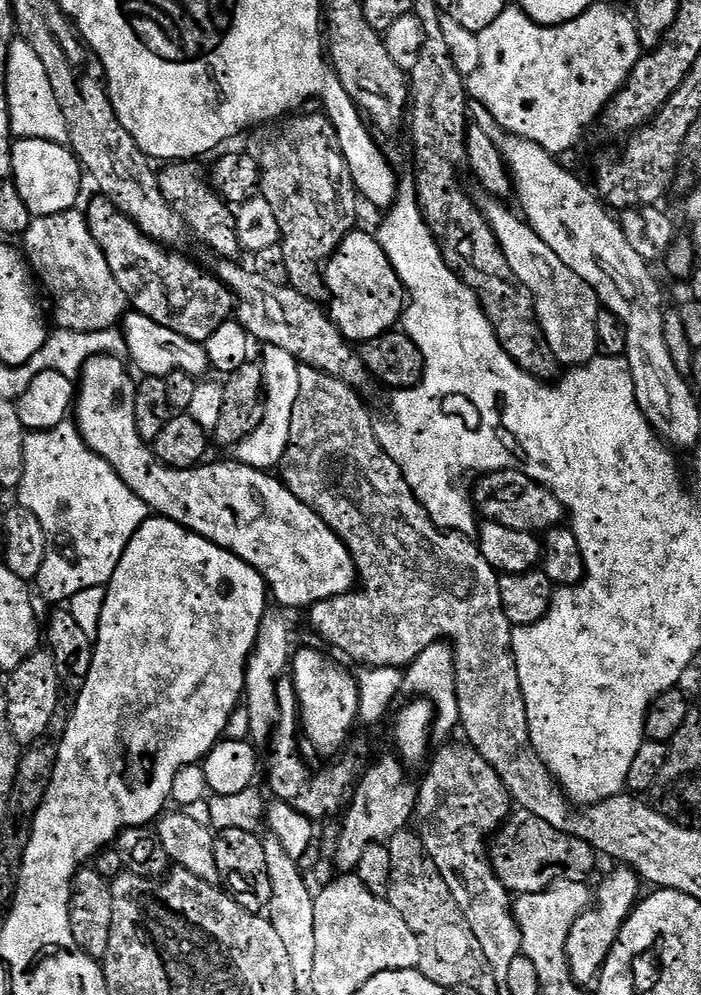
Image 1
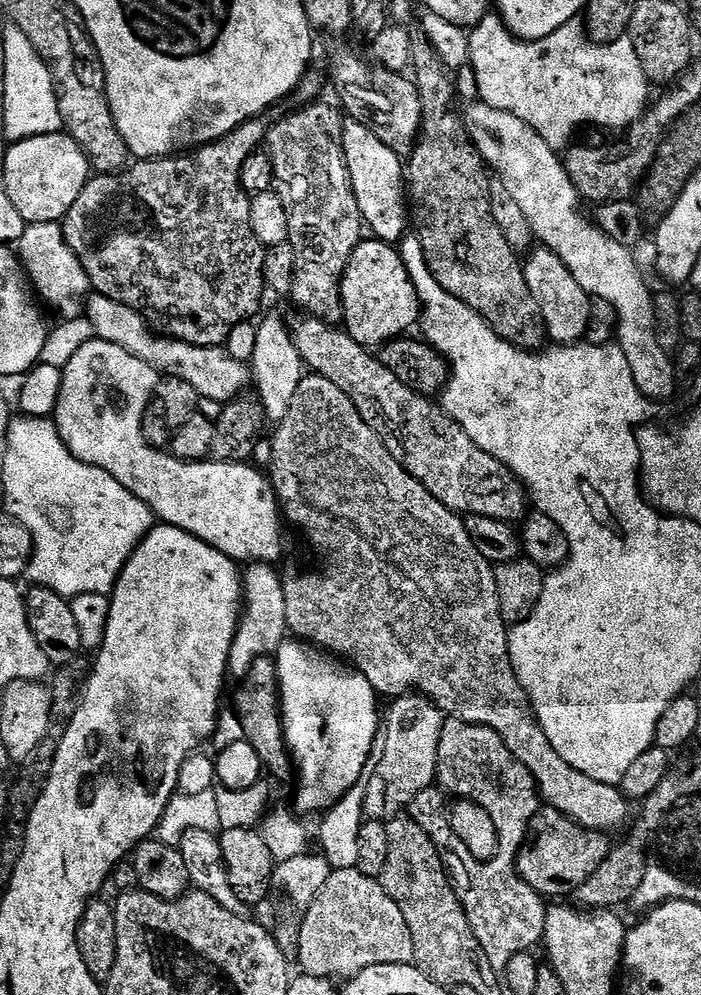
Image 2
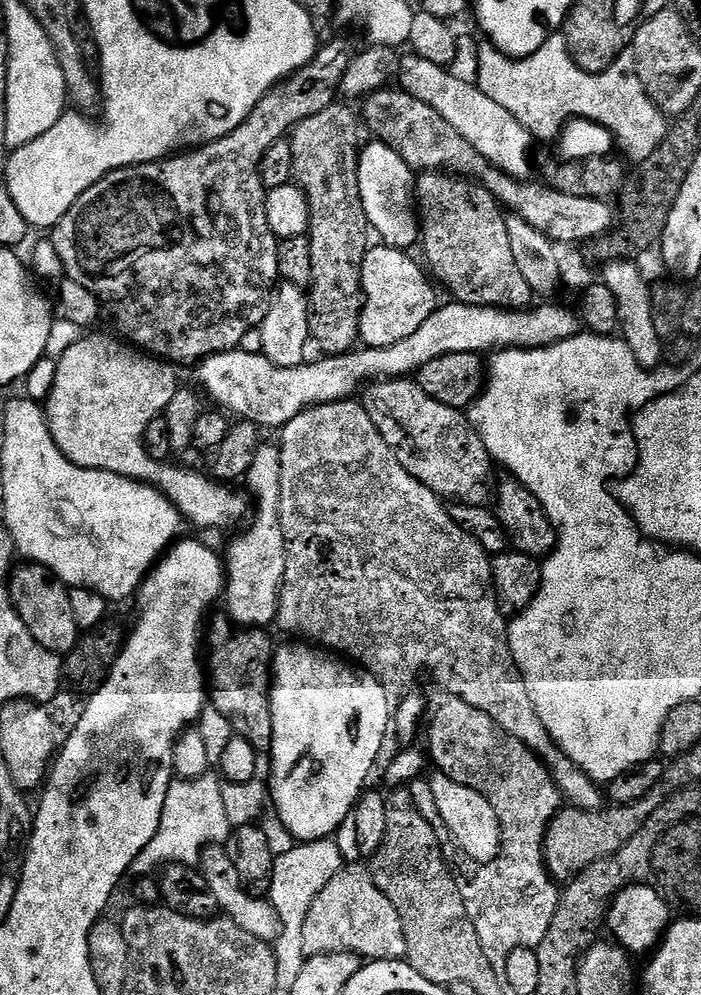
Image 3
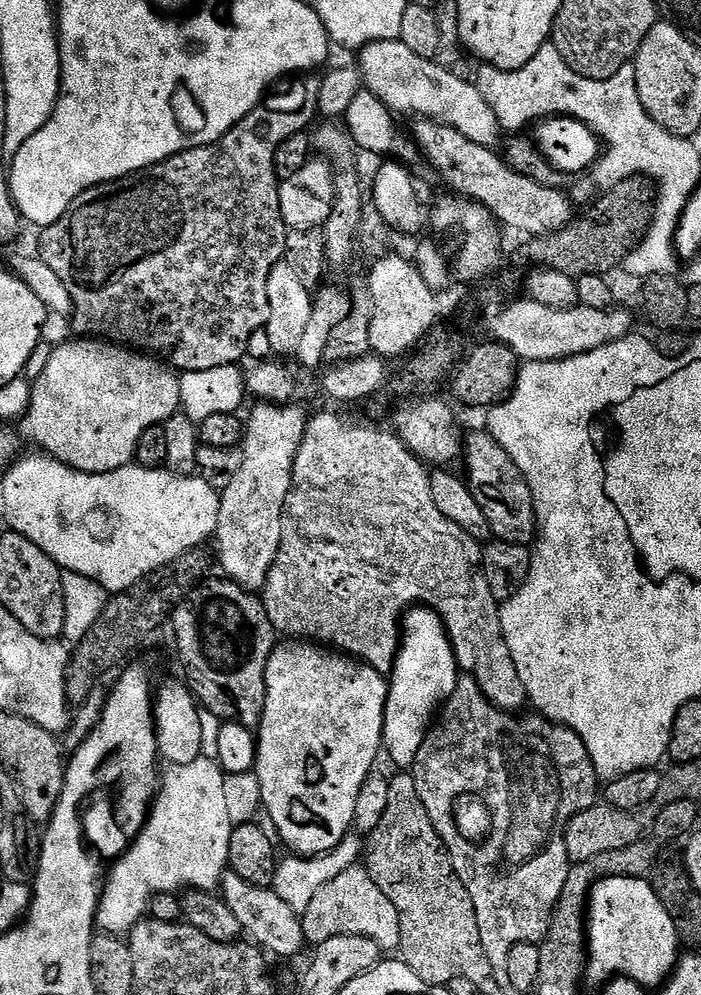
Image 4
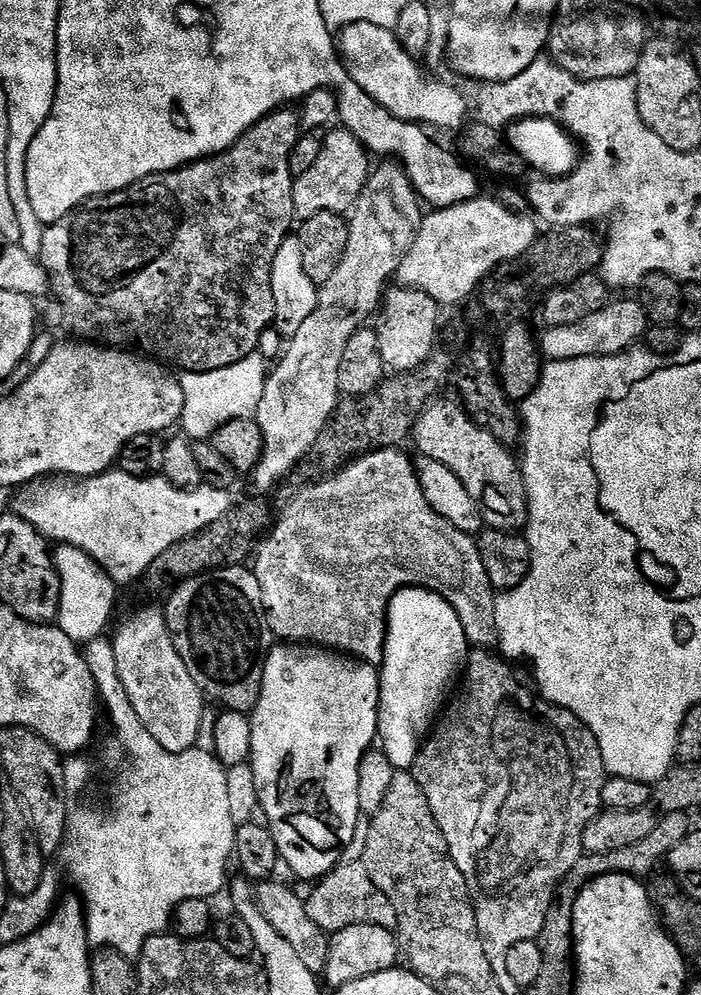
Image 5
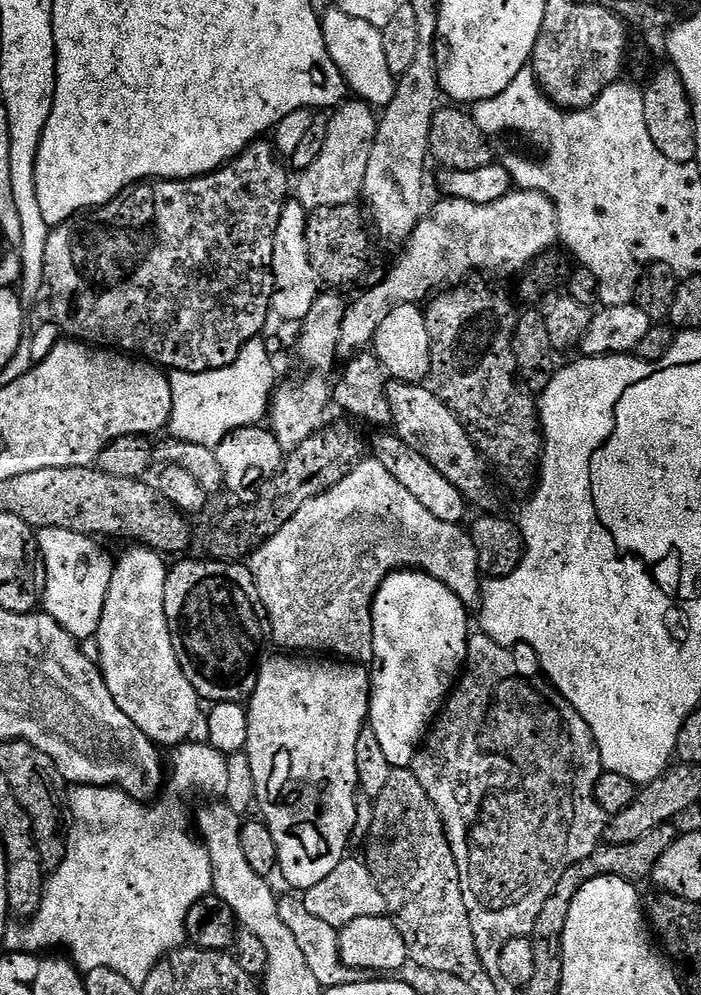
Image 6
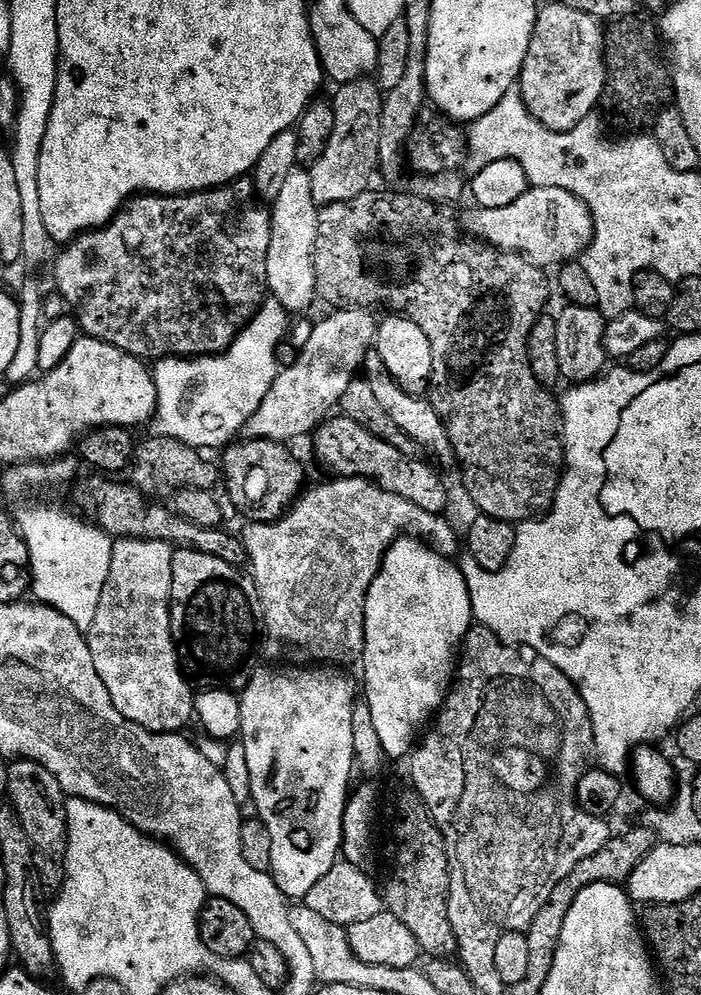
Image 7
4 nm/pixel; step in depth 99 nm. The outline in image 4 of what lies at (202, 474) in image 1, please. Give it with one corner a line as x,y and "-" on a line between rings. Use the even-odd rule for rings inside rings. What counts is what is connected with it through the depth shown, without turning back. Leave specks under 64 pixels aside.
73,338
67,340
65,344
57,344
53,347
50,354
50,362
46,362
46,370
32,384
32,397
28,402
28,408
24,411
18,427
20,432
32,444
37,444
37,449
43,450
47,455
54,456
64,464
70,465
74,470
79,472
89,472
90,474
102,474
103,472
113,472
119,468
127,468
133,463
138,438
142,438
142,430
146,430
155,424
163,425
180,408
180,376
169,365
145,354
139,350
123,345
114,344
107,340
99,338

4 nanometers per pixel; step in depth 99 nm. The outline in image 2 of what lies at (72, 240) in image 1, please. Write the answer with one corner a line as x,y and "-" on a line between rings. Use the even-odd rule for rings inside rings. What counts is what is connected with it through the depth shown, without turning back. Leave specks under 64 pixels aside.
59,223
28,224
18,241
18,255
35,295
45,305
48,303
54,311
61,312
64,320
79,320
85,315
88,298
93,291
92,282
76,249
68,245
63,227

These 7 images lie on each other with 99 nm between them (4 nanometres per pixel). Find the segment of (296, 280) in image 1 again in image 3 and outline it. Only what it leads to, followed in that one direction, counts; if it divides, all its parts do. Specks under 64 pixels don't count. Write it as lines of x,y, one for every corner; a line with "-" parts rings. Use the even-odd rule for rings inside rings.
337,102
332,104
326,110
322,110
322,114
314,114
314,118
306,118
302,122
298,122
298,126
293,128
290,133
292,142
292,153
294,154
294,168
292,175
295,183
304,189
304,197
308,200
308,230
307,238
310,242
310,266
312,267
312,283
307,285
306,299
308,301
308,330
314,344
321,348
321,353
324,356
343,356
346,352
351,352
357,347
360,340
360,310
362,307
362,289
360,283
362,282
362,262
366,258
370,247
370,227
367,216
363,212
362,198
359,196
358,184
358,166
360,153
358,145
356,146
356,120
358,124
358,116
347,108
349,105
344,102

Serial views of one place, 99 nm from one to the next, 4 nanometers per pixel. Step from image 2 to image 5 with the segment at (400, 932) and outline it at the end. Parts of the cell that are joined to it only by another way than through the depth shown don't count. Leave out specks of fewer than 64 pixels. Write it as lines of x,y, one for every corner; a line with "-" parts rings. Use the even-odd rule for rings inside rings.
363,862
337,864
331,872
315,881
313,888
316,889
306,896
308,913
314,926
326,933
346,930
346,926
382,926
390,929
396,927
396,911
390,898
386,898
386,894
382,894
382,890
374,886
370,874
366,874

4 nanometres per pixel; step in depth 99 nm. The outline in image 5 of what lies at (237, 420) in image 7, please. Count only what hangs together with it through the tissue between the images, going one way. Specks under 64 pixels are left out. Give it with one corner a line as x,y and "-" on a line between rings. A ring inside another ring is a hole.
254,351
242,362
234,366
226,366
222,370
210,370
209,372
184,372
179,377
184,395
184,409
180,415
183,435
192,442
204,442
212,437
219,428
226,426
226,422
246,420
255,417
258,410
258,402
262,402
262,390
268,380
270,368
265,360
260,357
259,351

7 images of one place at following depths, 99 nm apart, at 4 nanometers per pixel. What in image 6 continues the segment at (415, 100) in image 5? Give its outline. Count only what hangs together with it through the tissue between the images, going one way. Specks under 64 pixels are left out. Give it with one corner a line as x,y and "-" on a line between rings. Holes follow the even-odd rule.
329,7
327,11
320,21
322,34
326,38
326,50
330,50
330,58
334,58
334,66
338,66
347,91
365,104
372,105
373,109
383,110
390,98
394,98
398,77
386,62
381,29
370,26
370,22
362,22
362,18
346,14
340,8

